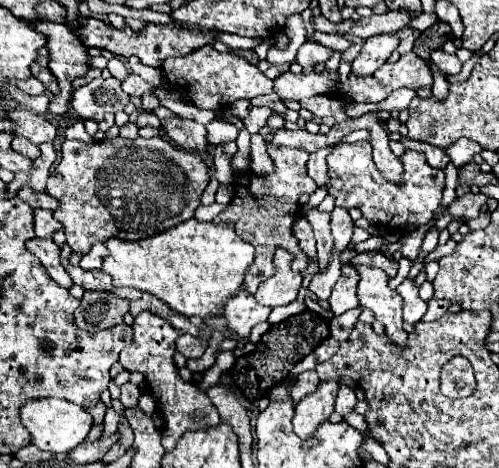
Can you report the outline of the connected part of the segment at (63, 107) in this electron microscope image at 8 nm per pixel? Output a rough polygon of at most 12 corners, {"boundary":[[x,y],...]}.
{"boundary":[[33,23],[47,35],[49,69],[61,93],[49,103],[65,117],[73,79],[89,71],[87,47],[63,23]]}

